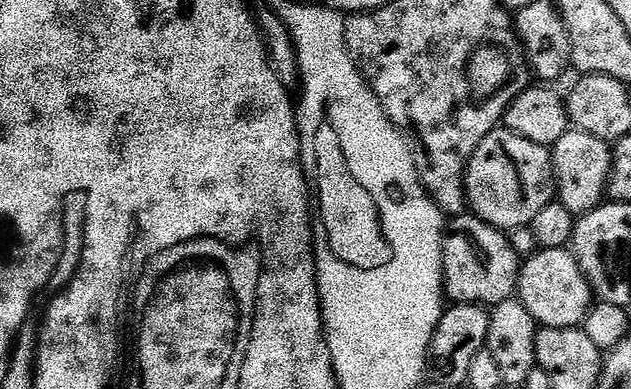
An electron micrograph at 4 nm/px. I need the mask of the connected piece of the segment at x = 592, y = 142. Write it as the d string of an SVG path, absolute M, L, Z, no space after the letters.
M568 128L565 136L561 136L561 140L557 140L557 144L550 147L550 152L551 163L555 169L557 201L576 216L597 209L609 190L612 147L600 138L589 136L584 130Z

